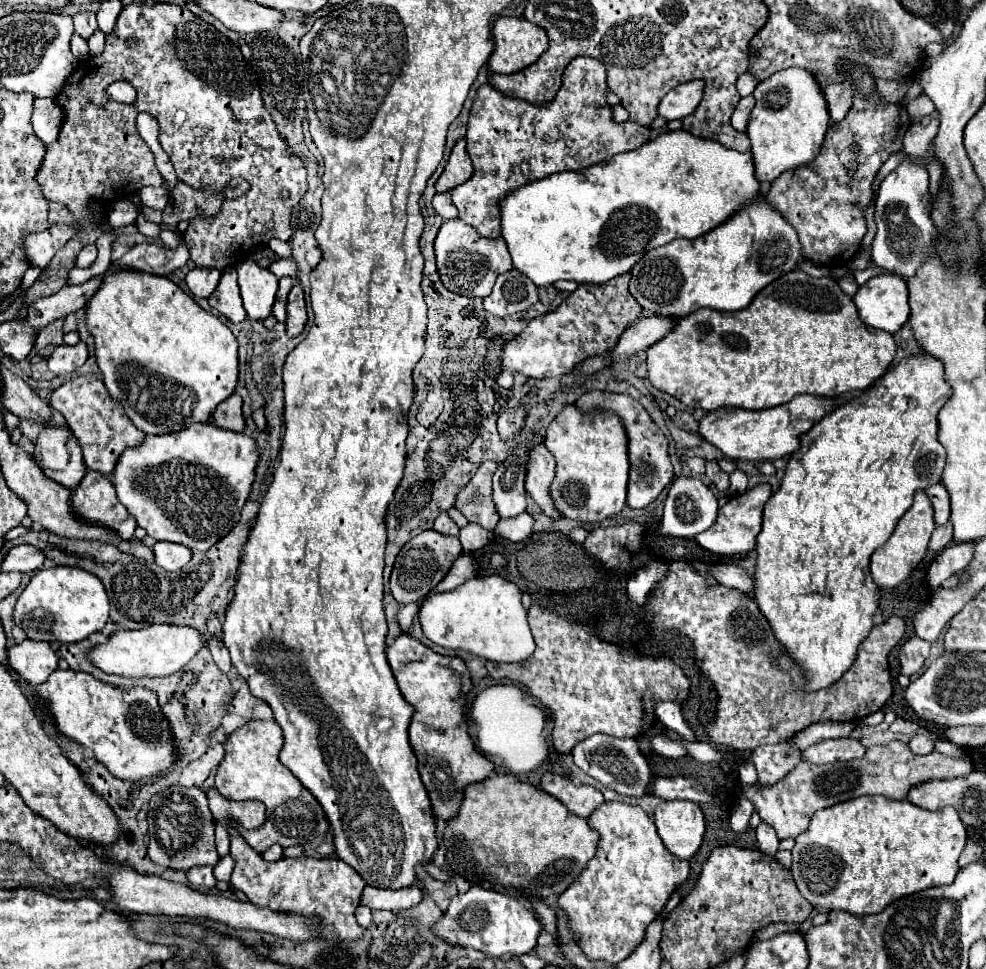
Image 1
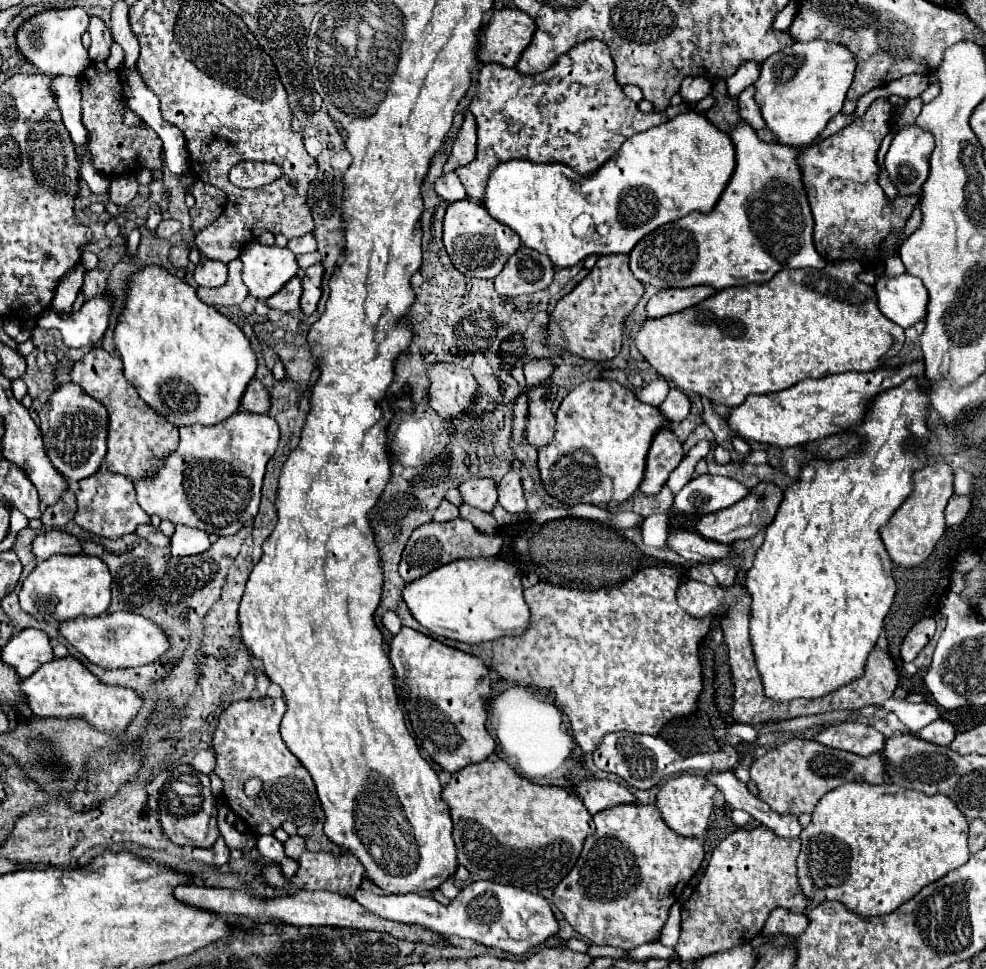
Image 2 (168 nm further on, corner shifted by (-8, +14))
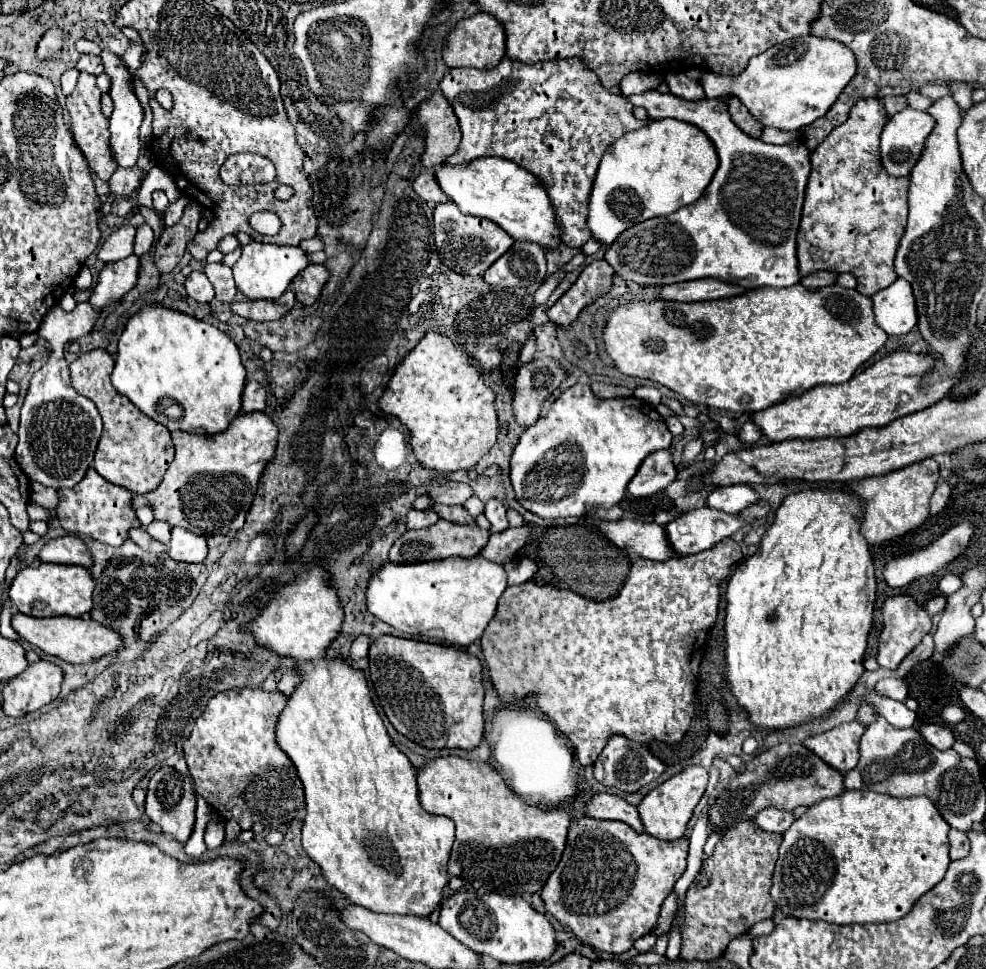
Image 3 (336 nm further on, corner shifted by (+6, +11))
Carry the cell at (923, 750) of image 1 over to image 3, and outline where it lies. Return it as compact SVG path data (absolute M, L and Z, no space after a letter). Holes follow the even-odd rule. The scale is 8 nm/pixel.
M925 724L925 726L919 726L919 732L923 734L923 738L935 746L937 750L949 750L955 742L953 738L953 732L945 726L939 726L939 724Z

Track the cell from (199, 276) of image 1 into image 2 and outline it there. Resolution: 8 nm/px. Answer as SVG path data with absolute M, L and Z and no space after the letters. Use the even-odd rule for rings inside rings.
M201 259L195 267L195 281L201 287L219 287L227 279L227 265L211 259Z

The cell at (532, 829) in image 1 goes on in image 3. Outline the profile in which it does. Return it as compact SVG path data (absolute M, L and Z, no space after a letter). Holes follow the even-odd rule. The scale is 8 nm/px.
M441 756L417 776L419 802L431 814L443 814L457 826L449 876L465 880L475 890L503 892L509 896L535 894L557 868L571 824L563 808L525 804L485 762L459 756Z

